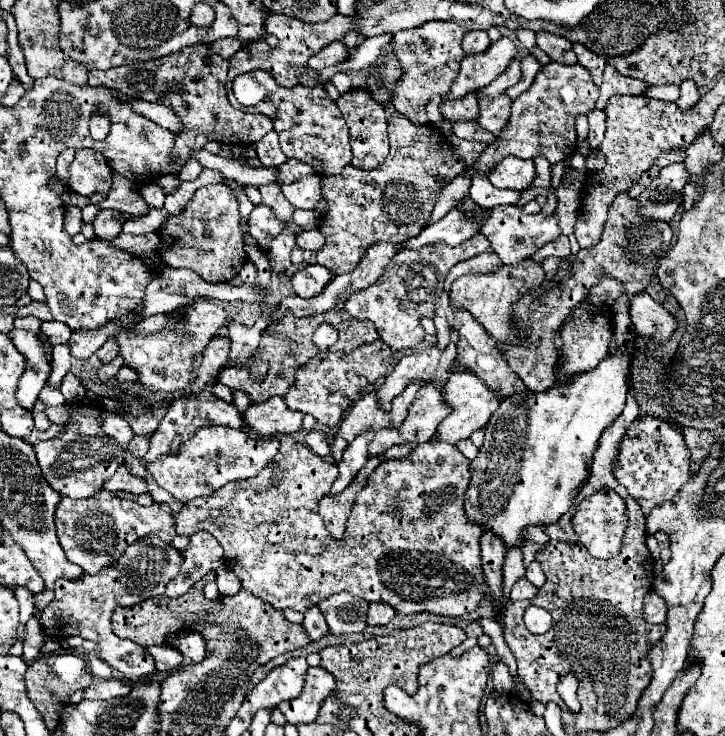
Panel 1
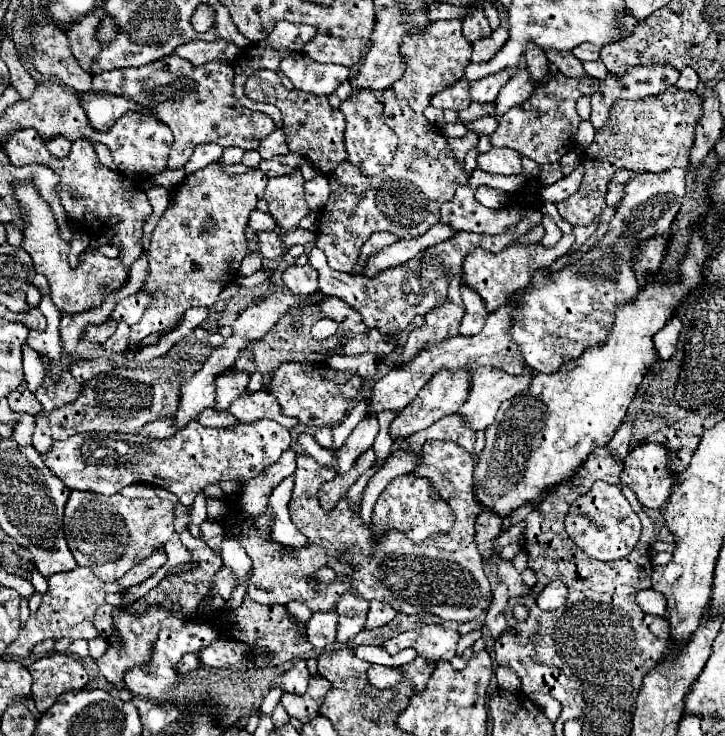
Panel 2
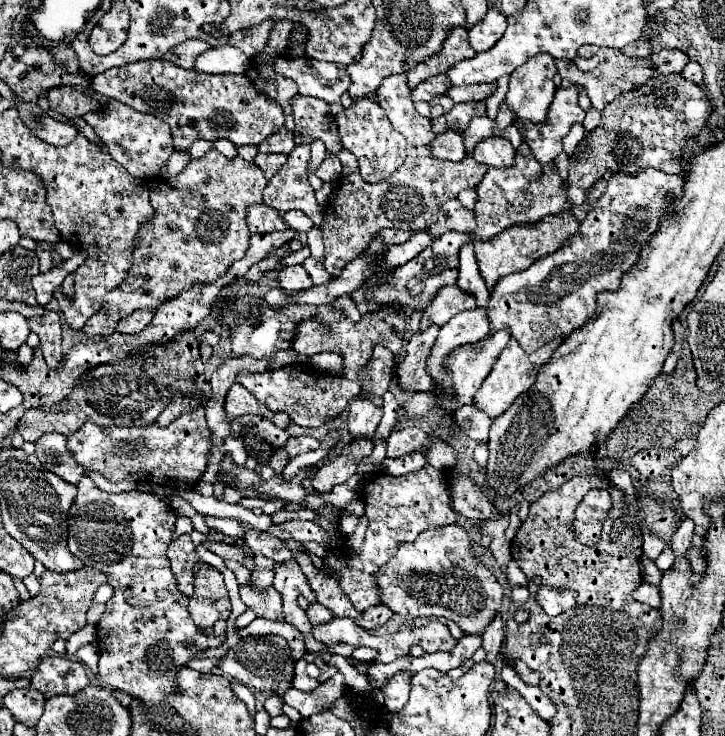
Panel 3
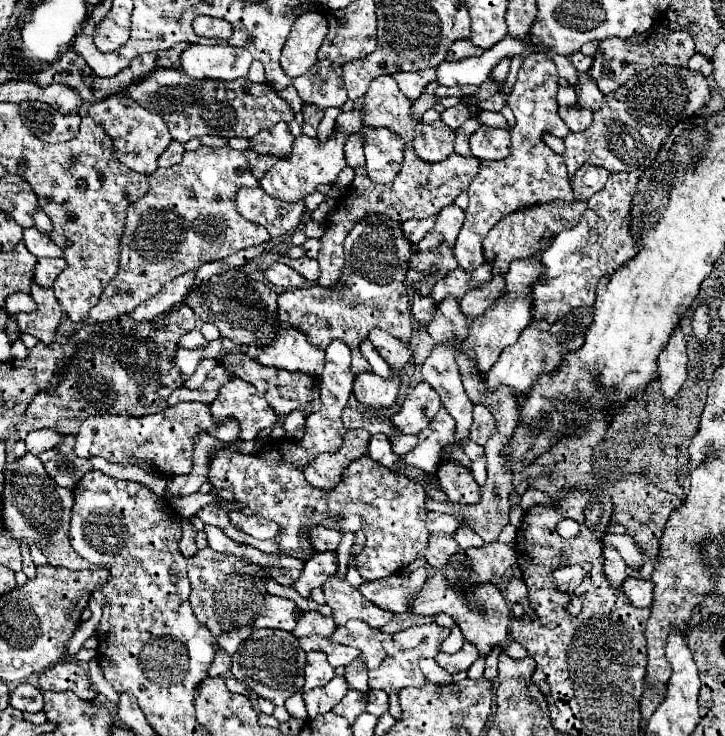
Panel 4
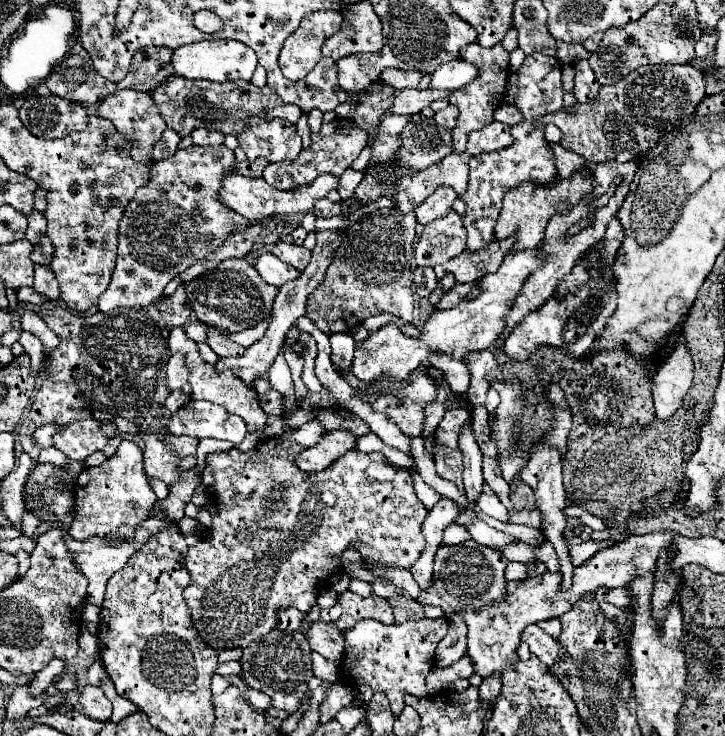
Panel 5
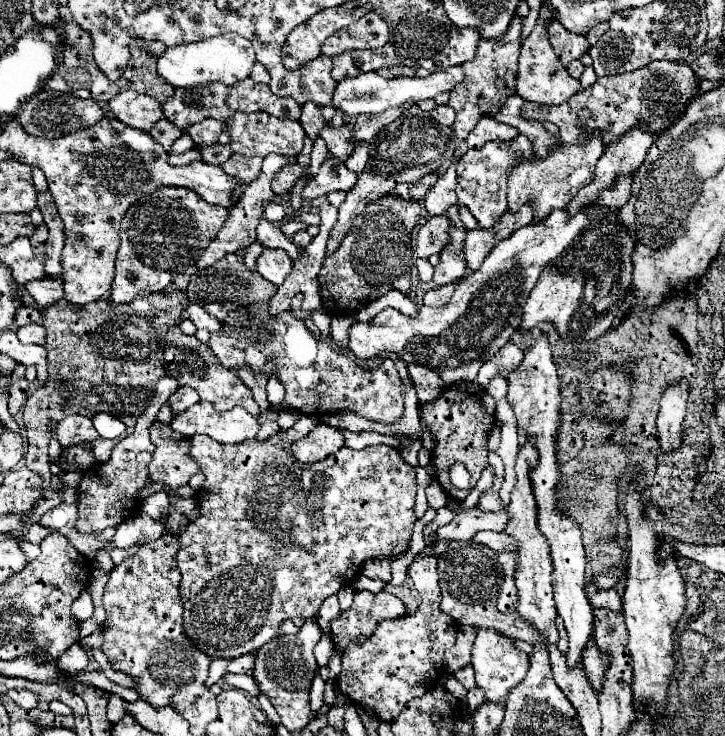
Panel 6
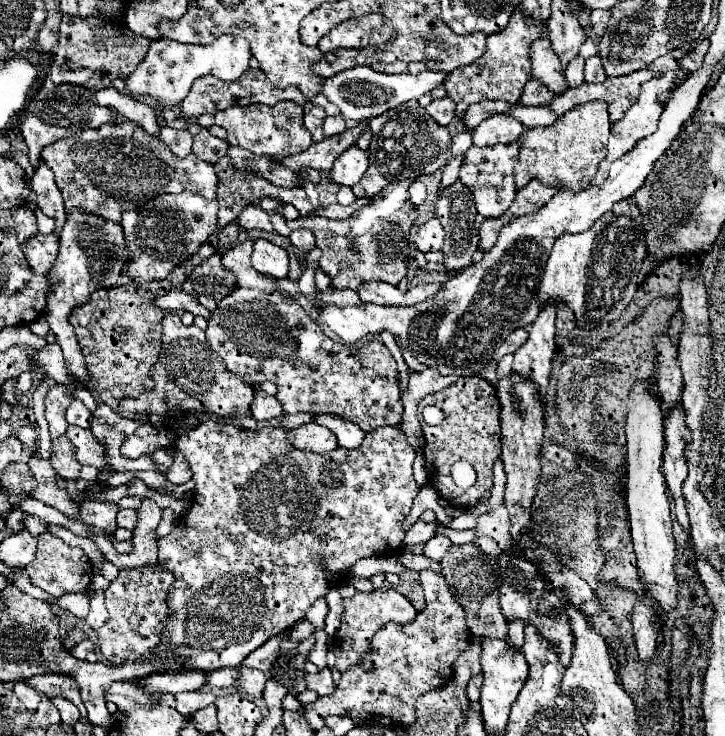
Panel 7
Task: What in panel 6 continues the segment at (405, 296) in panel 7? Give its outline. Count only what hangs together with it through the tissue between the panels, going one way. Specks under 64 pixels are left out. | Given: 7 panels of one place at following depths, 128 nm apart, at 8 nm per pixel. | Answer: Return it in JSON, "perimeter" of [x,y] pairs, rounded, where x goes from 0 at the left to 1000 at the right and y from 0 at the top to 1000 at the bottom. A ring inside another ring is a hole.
{"perimeter":[[[615,386],[615,389],[604,389],[599,394],[590,394],[585,399],[585,413],[588,416],[610,416],[623,405],[626,397],[626,386]]]}

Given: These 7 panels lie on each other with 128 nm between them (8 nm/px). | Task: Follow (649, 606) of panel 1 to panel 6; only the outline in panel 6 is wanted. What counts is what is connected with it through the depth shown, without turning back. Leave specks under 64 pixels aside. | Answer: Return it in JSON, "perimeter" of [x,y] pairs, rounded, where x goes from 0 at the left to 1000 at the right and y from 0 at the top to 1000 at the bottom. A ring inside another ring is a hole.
{"perimeter":[[[808,793],[806,804],[811,810],[811,818],[817,821],[817,826],[839,826],[844,832],[855,832],[858,829],[858,813],[852,807],[850,799],[825,799],[819,793]]]}

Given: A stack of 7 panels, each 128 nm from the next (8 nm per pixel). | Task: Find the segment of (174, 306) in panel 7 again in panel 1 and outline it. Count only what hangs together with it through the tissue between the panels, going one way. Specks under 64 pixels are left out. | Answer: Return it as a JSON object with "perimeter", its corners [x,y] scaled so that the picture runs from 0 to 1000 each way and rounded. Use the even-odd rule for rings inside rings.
{"perimeter":[[[527,462],[497,470],[480,481],[441,478],[425,495],[411,500],[408,516],[400,524],[397,535],[392,538],[392,546],[403,557],[433,565],[439,576],[463,579],[469,573],[469,568],[477,563],[477,554],[483,554],[491,543],[497,543],[499,527],[502,527],[502,533],[508,533],[519,516],[524,516],[527,511],[535,508],[538,492],[541,492],[541,476]]]}

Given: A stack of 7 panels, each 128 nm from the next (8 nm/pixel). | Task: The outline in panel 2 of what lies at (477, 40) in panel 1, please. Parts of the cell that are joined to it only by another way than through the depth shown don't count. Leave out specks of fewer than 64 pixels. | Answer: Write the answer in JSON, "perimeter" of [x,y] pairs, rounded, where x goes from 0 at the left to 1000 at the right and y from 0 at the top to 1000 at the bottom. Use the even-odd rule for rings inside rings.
{"perimeter":[[[657,3],[648,5],[646,19],[637,24],[637,35],[640,35],[637,46],[643,49],[646,57],[668,52],[668,49],[673,49],[673,43],[679,43],[679,38],[676,38],[676,33],[673,33],[673,27],[668,22],[668,14],[659,11]]]}

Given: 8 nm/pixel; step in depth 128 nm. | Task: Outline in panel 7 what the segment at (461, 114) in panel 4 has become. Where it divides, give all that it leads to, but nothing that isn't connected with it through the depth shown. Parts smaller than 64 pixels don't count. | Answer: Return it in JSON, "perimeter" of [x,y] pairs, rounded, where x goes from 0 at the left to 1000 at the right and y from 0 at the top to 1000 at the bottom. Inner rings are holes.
{"perimeter":[[[612,130],[607,136],[596,136],[596,141],[588,149],[607,171],[618,171],[623,166],[623,160],[629,158],[629,144],[618,130]]]}

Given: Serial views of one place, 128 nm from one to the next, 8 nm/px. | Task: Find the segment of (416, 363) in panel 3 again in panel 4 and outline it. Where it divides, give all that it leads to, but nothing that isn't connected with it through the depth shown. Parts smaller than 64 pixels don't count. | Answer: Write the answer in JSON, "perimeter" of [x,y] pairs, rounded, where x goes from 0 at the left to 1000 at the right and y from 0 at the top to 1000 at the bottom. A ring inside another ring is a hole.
{"perimeter":[[[579,397],[571,399],[568,405],[568,427],[574,429],[577,438],[590,438],[596,432],[596,421],[599,421],[599,410],[596,410],[596,399],[582,402]]]}

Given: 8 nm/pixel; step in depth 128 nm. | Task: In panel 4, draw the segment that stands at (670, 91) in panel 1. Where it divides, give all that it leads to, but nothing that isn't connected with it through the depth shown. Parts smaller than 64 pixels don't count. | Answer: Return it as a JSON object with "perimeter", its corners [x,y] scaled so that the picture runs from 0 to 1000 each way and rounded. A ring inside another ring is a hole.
{"perimeter":[[[909,26],[902,33],[910,33],[910,37],[898,37],[886,46],[870,52],[836,52],[825,60],[814,101],[825,120],[839,128],[847,125],[852,117],[858,117],[863,109],[869,109],[877,98],[886,98],[894,90],[905,87],[921,87],[921,90],[946,90],[952,76],[957,73],[957,54],[949,43],[943,41],[927,41],[920,38],[914,26]],[[919,38],[919,49],[910,52],[914,39]]]}

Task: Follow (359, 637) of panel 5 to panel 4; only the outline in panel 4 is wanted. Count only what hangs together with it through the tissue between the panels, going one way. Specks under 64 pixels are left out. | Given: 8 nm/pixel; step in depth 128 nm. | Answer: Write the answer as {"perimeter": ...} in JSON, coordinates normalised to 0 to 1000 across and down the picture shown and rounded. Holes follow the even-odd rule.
{"perimeter":[[[483,842],[474,851],[466,851],[463,859],[458,861],[458,872],[463,875],[477,875],[477,878],[488,878],[497,883],[497,894],[502,897],[505,908],[508,908],[508,929],[510,935],[524,935],[532,938],[538,946],[538,970],[552,978],[552,957],[549,957],[549,940],[560,932],[585,932],[588,921],[579,916],[577,899],[582,891],[596,894],[604,889],[604,878],[610,875],[610,870],[618,867],[618,853],[604,851],[601,845],[577,851],[577,853],[563,853],[546,861],[532,861],[521,853],[513,853],[497,842]]]}

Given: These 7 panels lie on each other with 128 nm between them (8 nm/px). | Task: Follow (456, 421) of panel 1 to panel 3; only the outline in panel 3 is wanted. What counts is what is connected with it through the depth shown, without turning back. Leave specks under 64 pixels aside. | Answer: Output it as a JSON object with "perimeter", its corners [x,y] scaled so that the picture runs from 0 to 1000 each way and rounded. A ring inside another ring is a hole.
{"perimeter":[[[764,459],[764,462],[759,462],[756,467],[745,470],[739,478],[728,481],[728,478],[717,470],[717,465],[706,462],[706,467],[701,467],[701,473],[692,476],[692,481],[690,481],[687,492],[681,495],[679,505],[670,511],[668,522],[665,522],[662,530],[657,533],[657,538],[654,538],[654,552],[659,552],[662,557],[668,557],[676,568],[687,568],[717,535],[728,533],[728,527],[731,527],[731,524],[737,522],[737,516],[739,516],[742,500],[759,489],[761,478],[764,478],[767,470],[775,467],[775,465],[778,465],[778,459]]]}

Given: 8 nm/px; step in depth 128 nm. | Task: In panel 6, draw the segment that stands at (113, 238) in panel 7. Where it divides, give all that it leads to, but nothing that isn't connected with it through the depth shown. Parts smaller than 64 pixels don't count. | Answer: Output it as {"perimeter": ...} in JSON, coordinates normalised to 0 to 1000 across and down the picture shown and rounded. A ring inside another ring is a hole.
{"perimeter":[[[63,375],[63,378],[55,378],[55,380],[39,383],[33,391],[50,408],[55,421],[66,421],[77,408],[88,405],[86,386],[88,386],[86,375]]]}

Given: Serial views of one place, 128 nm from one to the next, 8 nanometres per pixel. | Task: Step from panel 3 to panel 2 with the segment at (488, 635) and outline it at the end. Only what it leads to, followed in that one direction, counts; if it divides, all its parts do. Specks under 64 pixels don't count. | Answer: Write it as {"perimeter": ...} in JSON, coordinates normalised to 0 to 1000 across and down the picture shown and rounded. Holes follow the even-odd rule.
{"perimeter":[[[681,802],[681,815],[670,832],[670,853],[673,853],[673,861],[679,870],[687,870],[698,853],[698,840],[695,840],[695,826],[698,826],[698,818],[701,818],[701,804],[698,802]]]}

